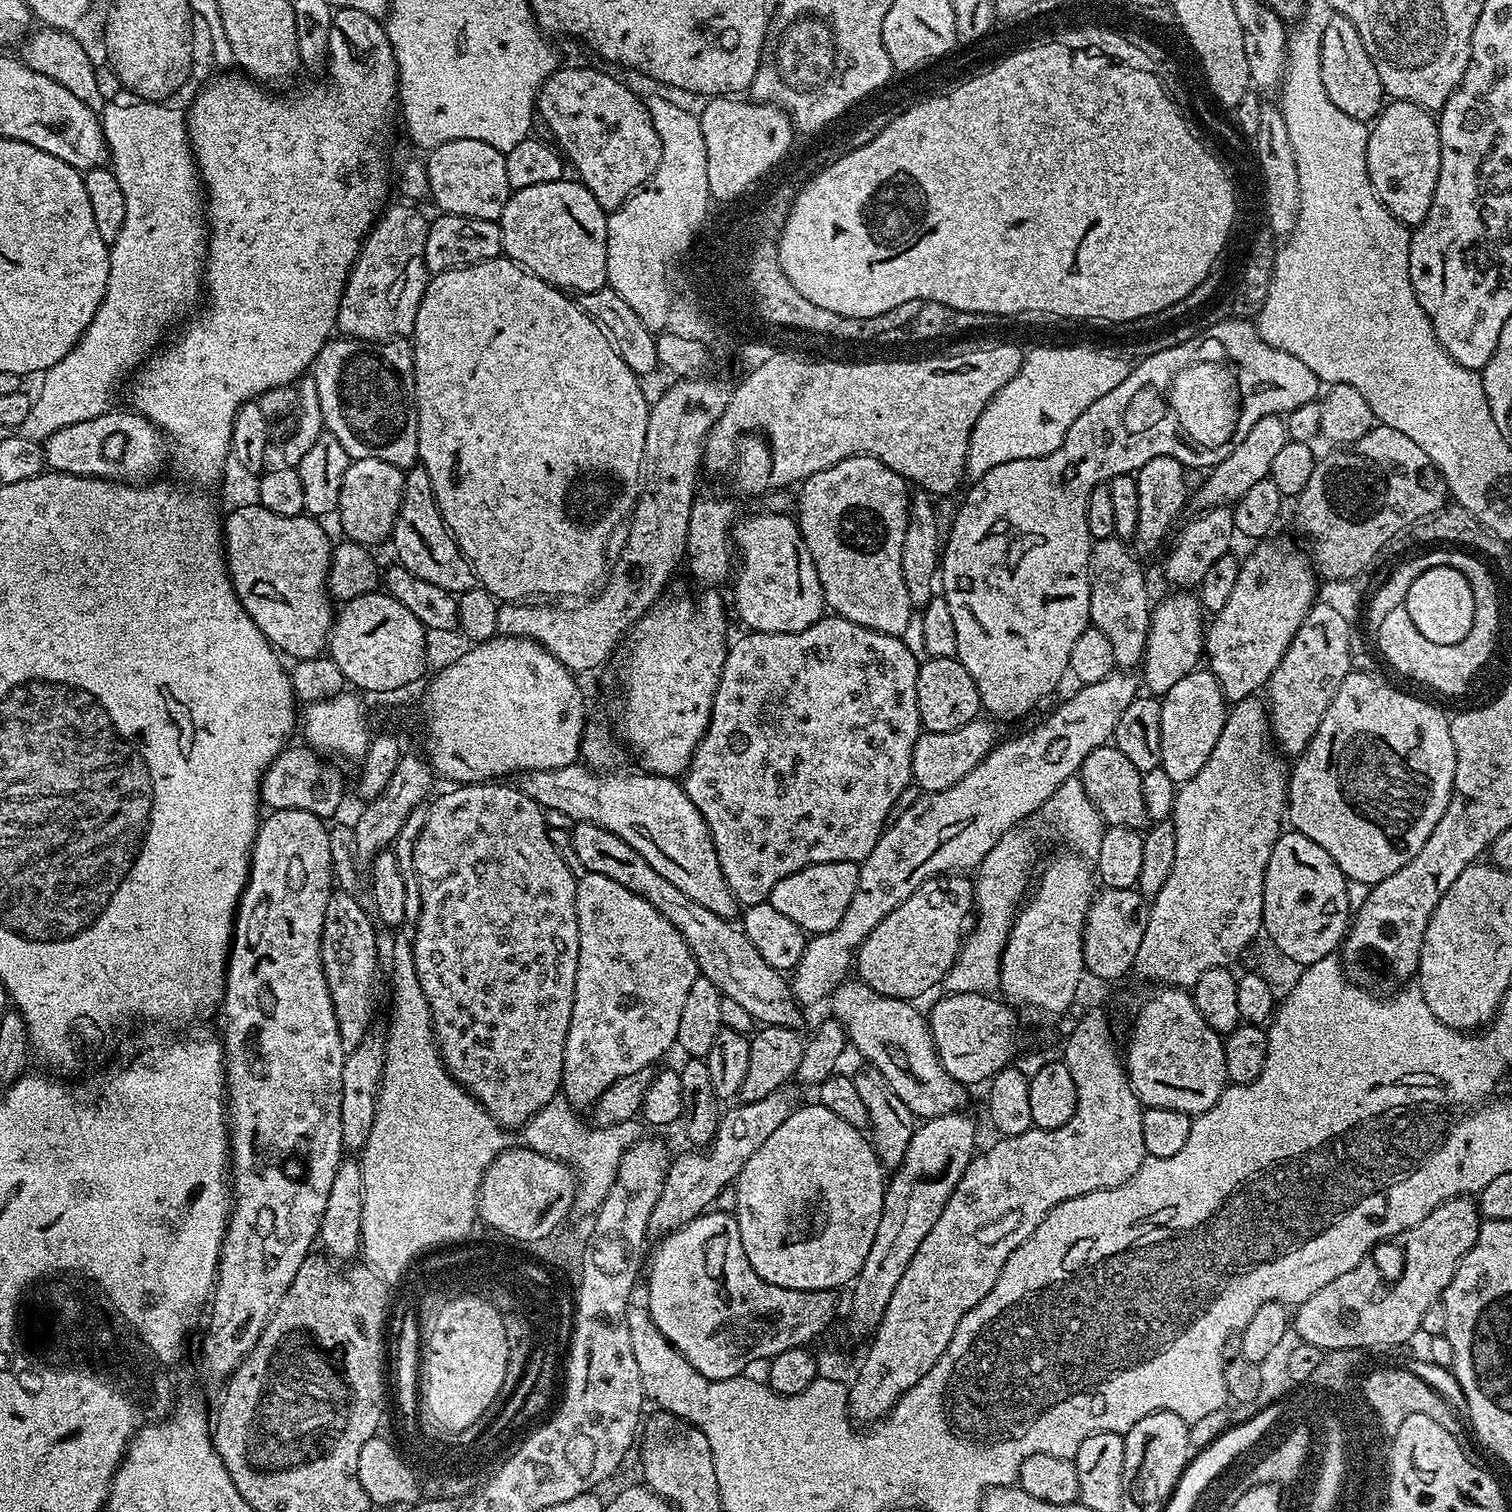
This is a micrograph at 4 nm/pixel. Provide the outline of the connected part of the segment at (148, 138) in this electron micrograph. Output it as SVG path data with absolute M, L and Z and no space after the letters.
M168 102L120 103L105 103L98 119L108 143L112 173L118 178L118 186L122 186L122 194L126 197L126 222L122 222L118 238L108 249L110 274L98 314L94 314L74 350L43 373L40 393L35 393L30 414L18 429L19 435L31 440L43 442L64 426L74 426L74 422L86 422L109 411L113 407L116 387L124 380L124 372L135 373L161 343L159 340L164 336L164 328L171 324L179 325L202 300L208 254L206 193L192 158L192 146L188 143L185 113L171 108Z

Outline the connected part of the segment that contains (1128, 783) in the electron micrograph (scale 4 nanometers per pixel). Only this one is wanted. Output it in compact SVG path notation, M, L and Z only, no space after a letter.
M1111 743L1103 744L1098 750L1090 750L1082 762L1078 779L1086 790L1086 798L1094 802L1094 810L1104 819L1105 825L1117 828L1126 826L1137 830L1149 827L1146 802L1142 799L1142 773Z

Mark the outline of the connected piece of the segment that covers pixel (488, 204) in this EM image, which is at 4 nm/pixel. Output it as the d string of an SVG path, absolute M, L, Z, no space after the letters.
M458 138L454 142L442 142L426 156L431 203L440 207L441 213L449 216L482 218L499 221L513 188L506 182L506 158L503 152L486 146L474 138Z

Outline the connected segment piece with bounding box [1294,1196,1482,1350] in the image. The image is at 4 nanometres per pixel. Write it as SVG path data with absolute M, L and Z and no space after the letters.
M1455 1196L1452 1200L1444 1200L1436 1207L1433 1212L1418 1226L1400 1233L1395 1241L1396 1248L1400 1251L1400 1256L1404 1259L1404 1265L1400 1268L1400 1277L1384 1289L1384 1279L1388 1272L1380 1268L1380 1264L1375 1260L1375 1255L1369 1254L1364 1257L1354 1270L1346 1270L1346 1274L1334 1278L1334 1282L1326 1282L1306 1302L1302 1302L1295 1309L1296 1320L1294 1316L1294 1332L1300 1335L1299 1339L1303 1343L1314 1346L1321 1350L1329 1348L1358 1348L1367 1350L1367 1348L1376 1348L1379 1344L1404 1344L1412 1335L1420 1332L1420 1323L1422 1314L1430 1310L1443 1297L1446 1286L1454 1278L1456 1268L1462 1262L1462 1258L1474 1246L1474 1242L1480 1233L1482 1217L1475 1199L1468 1196Z

